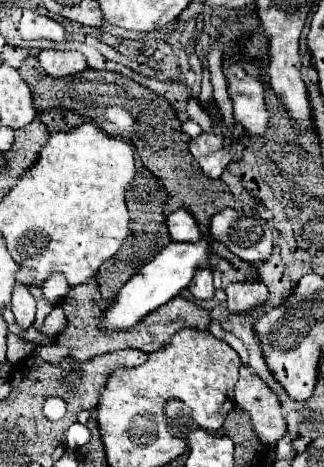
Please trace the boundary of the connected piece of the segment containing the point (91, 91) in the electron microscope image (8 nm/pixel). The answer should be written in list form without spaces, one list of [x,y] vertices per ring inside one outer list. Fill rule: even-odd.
[[[36,57],[26,59],[26,63],[20,67],[20,75],[32,89],[36,111],[46,109],[46,97],[54,97],[56,105],[72,109],[76,113],[84,113],[104,133],[128,139],[138,151],[142,165],[154,173],[158,181],[154,185],[160,189],[158,191],[160,201],[166,205],[166,211],[174,209],[190,211],[198,219],[202,235],[208,235],[208,223],[216,211],[234,207],[234,197],[228,185],[222,179],[206,177],[200,171],[196,159],[190,155],[188,151],[190,137],[182,131],[182,123],[176,117],[172,105],[166,99],[160,99],[150,89],[118,73],[96,71],[96,69],[86,69],[78,75],[68,75],[66,79],[54,79],[38,67]],[[162,131],[166,131],[166,151],[162,151]]]

